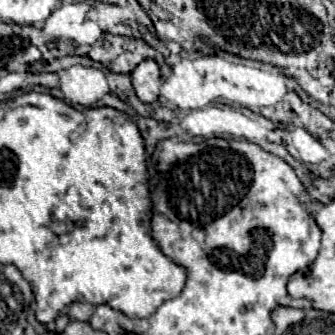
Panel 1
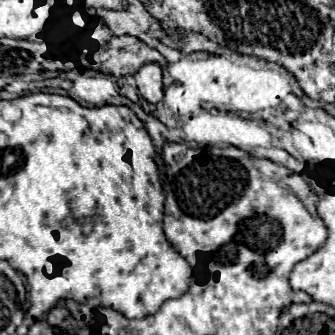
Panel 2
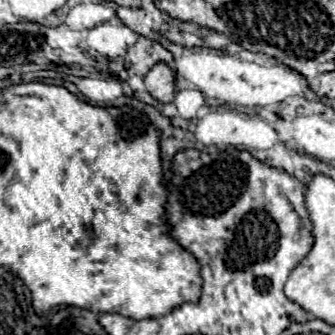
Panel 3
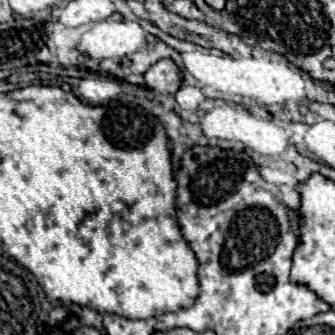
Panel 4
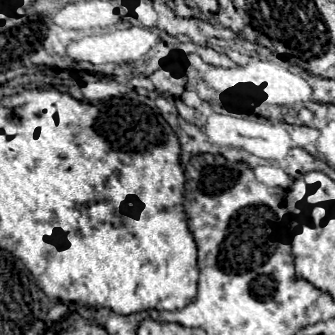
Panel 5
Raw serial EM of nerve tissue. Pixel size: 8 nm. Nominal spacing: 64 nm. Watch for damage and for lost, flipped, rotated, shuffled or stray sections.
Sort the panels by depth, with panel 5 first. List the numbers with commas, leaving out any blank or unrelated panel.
5, 4, 3, 2, 1

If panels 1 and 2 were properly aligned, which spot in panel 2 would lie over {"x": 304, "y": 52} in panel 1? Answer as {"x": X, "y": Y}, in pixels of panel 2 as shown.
{"x": 299, "y": 51}

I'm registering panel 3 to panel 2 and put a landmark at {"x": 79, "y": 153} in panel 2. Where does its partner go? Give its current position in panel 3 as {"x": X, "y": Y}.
{"x": 69, "y": 155}

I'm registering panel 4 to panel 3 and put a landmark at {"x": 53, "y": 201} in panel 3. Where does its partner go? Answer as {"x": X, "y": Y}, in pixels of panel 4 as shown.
{"x": 55, "y": 193}

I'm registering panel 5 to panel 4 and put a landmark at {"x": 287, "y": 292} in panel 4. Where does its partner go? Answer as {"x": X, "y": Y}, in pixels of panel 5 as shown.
{"x": 286, "y": 295}

